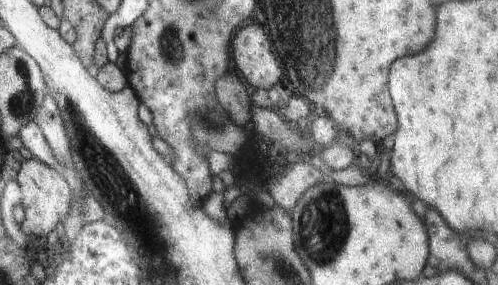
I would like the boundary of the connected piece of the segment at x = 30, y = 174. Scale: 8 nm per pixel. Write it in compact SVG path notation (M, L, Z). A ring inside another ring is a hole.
M31 157L20 165L16 181L21 189L21 206L25 210L25 220L20 224L20 230L27 237L39 238L55 230L55 226L68 217L73 204L72 187L60 171L53 170L39 159Z

